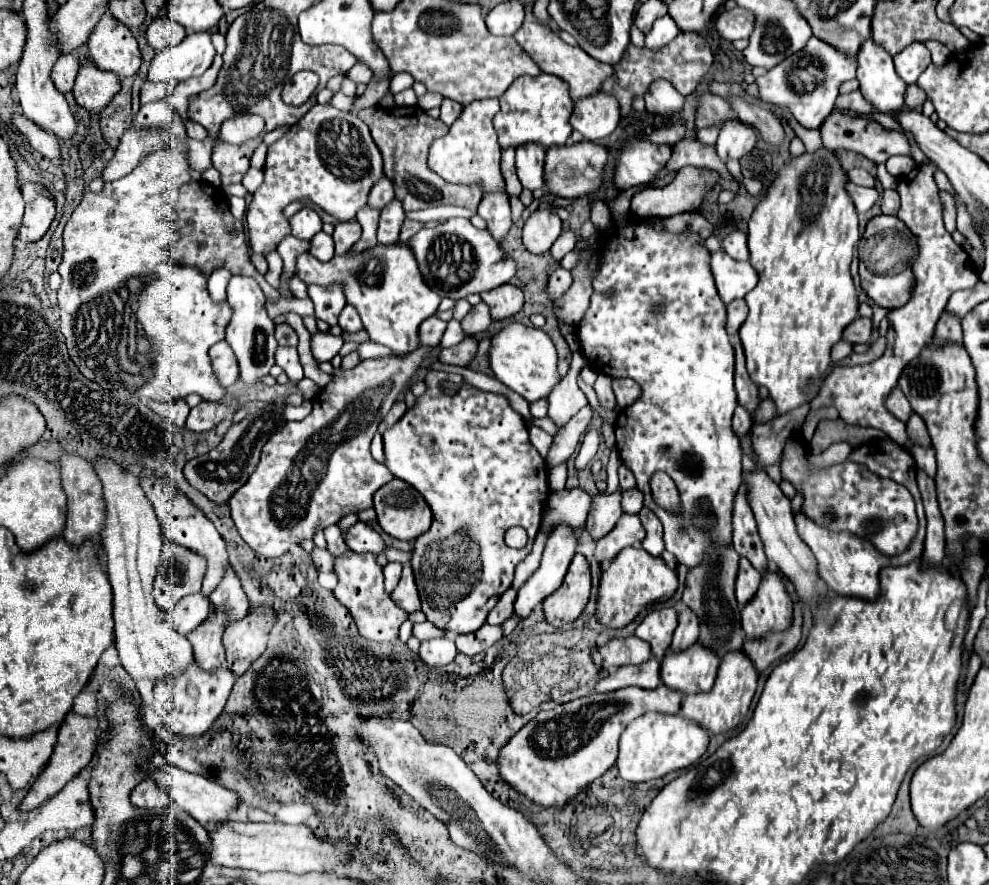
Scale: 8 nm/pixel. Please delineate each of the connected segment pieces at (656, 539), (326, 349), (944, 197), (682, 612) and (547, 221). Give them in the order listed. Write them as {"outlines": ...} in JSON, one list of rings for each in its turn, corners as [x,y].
{"outlines":[[[[643,508],[639,512],[639,518],[641,518],[641,524],[647,532],[645,540],[643,540],[643,548],[653,554],[653,556],[659,556],[663,552],[663,526],[659,522],[659,518],[655,518],[655,514],[651,514],[651,510]]],[[[317,332],[311,338],[311,352],[319,362],[329,362],[335,354],[339,354],[341,346],[343,346],[343,338],[331,336],[327,332]]],[[[941,190],[941,202],[943,202],[943,220],[945,220],[945,228],[949,232],[955,230],[955,218],[957,218],[957,208],[955,208],[955,200],[949,192]]],[[[681,602],[675,604],[677,612],[679,612],[679,626],[673,634],[673,642],[669,646],[671,652],[679,652],[679,650],[685,650],[687,646],[695,644],[697,642],[697,636],[699,636],[699,622],[697,622],[697,616],[687,608],[687,606],[681,606]]],[[[539,210],[533,212],[523,228],[523,244],[533,254],[543,254],[551,248],[551,244],[561,234],[561,218],[555,210]]]]}

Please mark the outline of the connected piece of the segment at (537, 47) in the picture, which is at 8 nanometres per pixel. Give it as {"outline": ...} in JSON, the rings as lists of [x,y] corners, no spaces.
{"outline":[[[525,22],[517,32],[515,32],[515,40],[529,52],[529,56],[537,62],[537,66],[547,72],[547,74],[555,74],[561,80],[565,80],[569,84],[571,90],[571,100],[577,102],[581,98],[589,98],[591,94],[597,94],[605,82],[605,78],[613,76],[613,66],[603,64],[595,58],[591,58],[589,54],[585,54],[579,46],[569,46],[565,44],[557,34],[551,32],[549,26],[539,24],[539,22]]]}

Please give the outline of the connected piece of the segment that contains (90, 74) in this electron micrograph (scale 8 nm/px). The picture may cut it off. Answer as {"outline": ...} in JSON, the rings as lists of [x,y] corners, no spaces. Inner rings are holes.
{"outline":[[[85,62],[79,68],[73,86],[73,96],[81,108],[89,112],[99,112],[119,92],[119,86],[121,86],[119,76],[115,76],[113,72],[97,70],[93,62]]]}

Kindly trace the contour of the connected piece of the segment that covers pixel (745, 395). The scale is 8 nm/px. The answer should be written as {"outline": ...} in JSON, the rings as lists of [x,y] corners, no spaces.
{"outline":[[[737,338],[733,340],[733,346],[735,350],[735,390],[737,390],[737,398],[739,398],[739,404],[747,406],[747,410],[753,412],[759,404],[757,386],[751,382],[751,378],[747,374],[744,350]]]}

